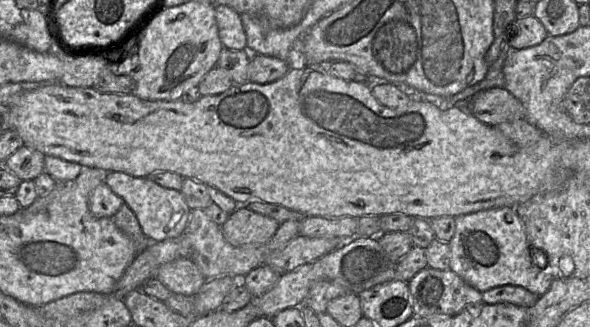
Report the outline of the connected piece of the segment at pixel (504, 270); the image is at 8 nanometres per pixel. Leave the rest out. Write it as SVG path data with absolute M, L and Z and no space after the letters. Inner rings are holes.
M514 207L482 210L454 217L455 233L449 241L450 269L480 292L503 285L515 285L542 296L553 276L535 268L524 225Z

